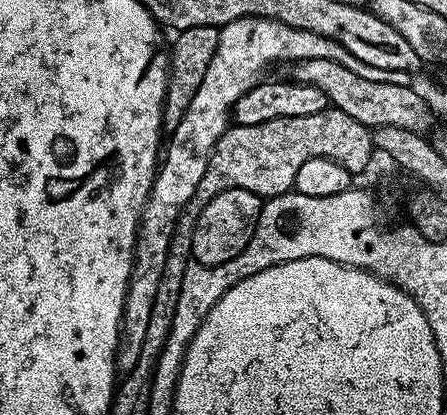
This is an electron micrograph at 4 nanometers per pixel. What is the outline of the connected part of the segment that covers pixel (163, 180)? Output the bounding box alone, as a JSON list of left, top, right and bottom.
[117,17,411,373]

